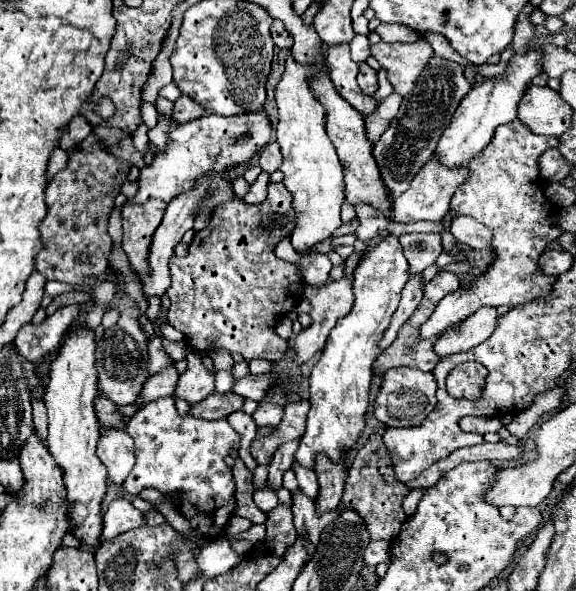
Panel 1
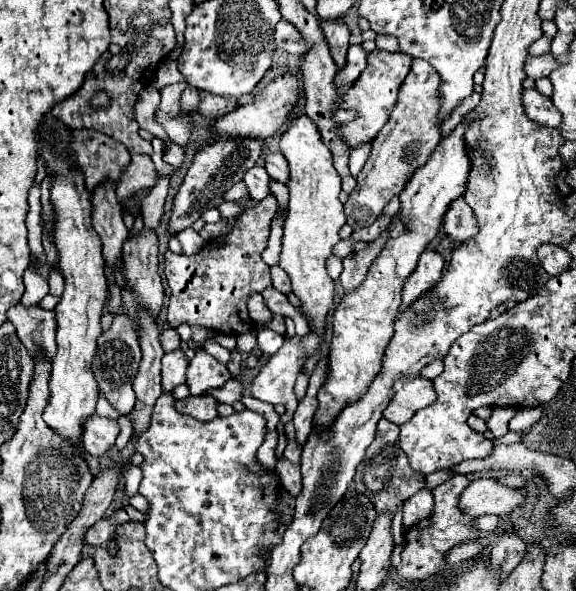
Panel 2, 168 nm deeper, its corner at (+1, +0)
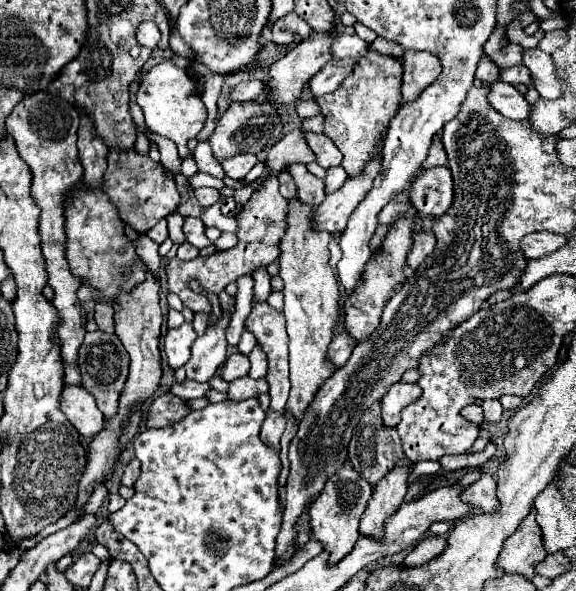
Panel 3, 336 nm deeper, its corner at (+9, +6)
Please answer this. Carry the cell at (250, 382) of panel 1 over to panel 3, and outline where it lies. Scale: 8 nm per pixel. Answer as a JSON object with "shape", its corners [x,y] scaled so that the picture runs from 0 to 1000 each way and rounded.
{"shape":[[[316,645],[316,648],[302,648],[295,655],[295,665],[326,679],[326,675],[340,675],[340,672],[354,672],[358,665],[365,662],[365,651],[361,648],[344,648],[344,645]]]}

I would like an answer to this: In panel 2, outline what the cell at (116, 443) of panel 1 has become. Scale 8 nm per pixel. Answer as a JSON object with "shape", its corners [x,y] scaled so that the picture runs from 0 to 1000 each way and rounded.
{"shape":[[[160,702],[160,709],[146,712],[146,736],[142,750],[160,773],[184,773],[188,763],[198,756],[205,736],[205,716],[198,709]]]}

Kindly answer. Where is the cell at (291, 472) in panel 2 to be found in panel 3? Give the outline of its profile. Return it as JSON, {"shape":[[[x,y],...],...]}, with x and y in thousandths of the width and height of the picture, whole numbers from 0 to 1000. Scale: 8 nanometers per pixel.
{"shape":[[[472,692],[462,695],[462,709],[455,716],[455,733],[451,739],[458,743],[462,753],[472,753],[479,763],[486,760],[486,739],[497,723],[497,706],[490,699],[479,699]]]}

